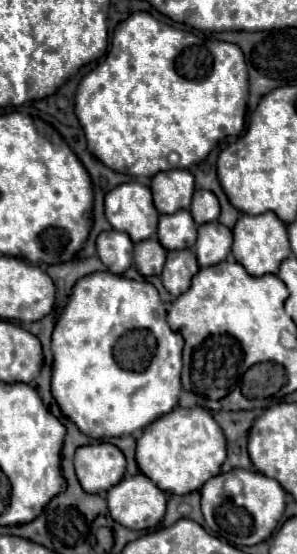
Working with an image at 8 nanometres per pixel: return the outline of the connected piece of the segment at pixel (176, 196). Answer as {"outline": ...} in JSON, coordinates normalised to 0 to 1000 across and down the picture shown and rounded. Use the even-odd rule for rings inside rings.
{"outline":[[[576,305],[562,312],[529,312],[502,334],[535,384],[589,384],[603,377],[636,377],[657,323],[630,305]]]}

